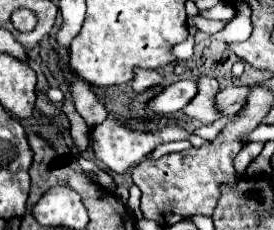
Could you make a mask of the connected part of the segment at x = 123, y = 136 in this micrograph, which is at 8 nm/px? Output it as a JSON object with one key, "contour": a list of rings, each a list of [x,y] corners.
{"contour":[[[109,114],[105,118],[105,122],[101,122],[99,126],[95,126],[91,130],[91,138],[93,138],[93,152],[97,156],[97,160],[101,160],[111,172],[115,174],[125,174],[127,170],[131,170],[133,166],[137,166],[141,160],[145,160],[157,146],[167,144],[167,142],[175,142],[175,140],[185,140],[189,136],[189,132],[181,126],[181,124],[167,124],[163,128],[159,128],[157,132],[141,132],[141,130],[131,130],[129,126],[123,124],[123,120],[119,120],[115,114]]]}

